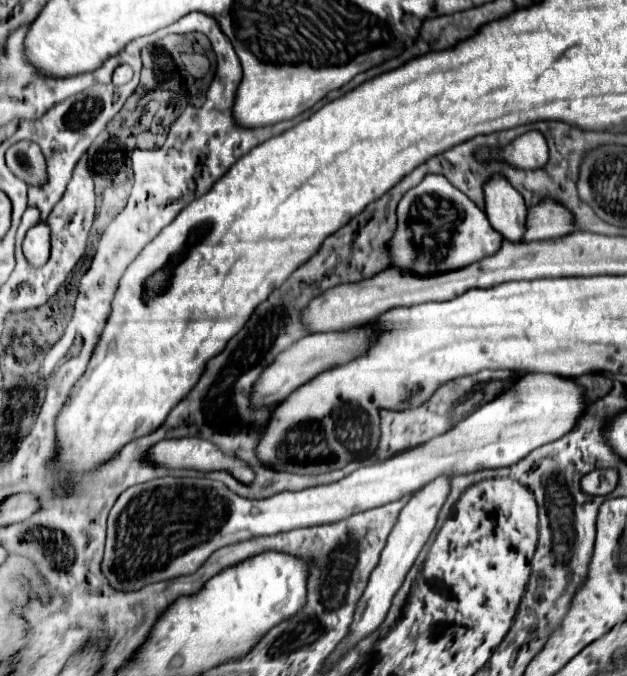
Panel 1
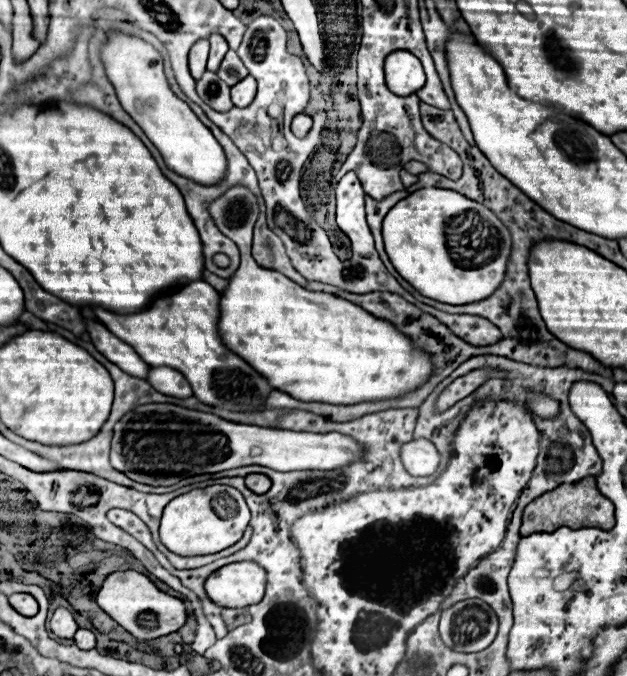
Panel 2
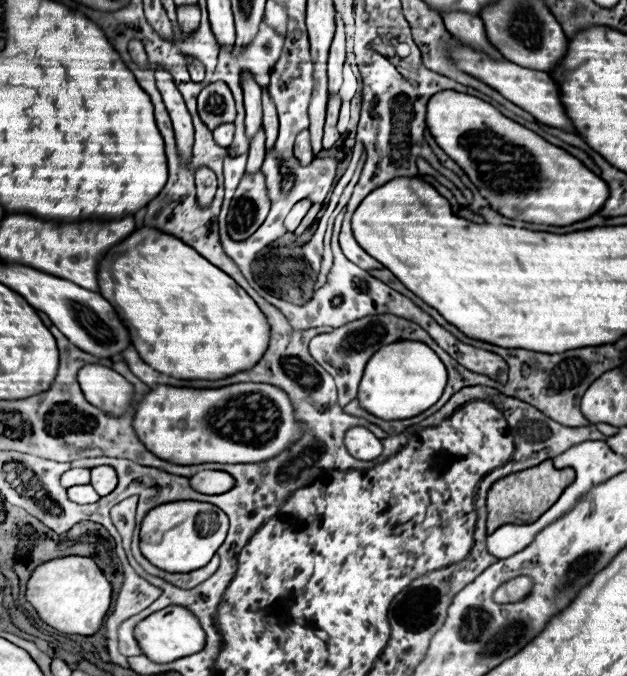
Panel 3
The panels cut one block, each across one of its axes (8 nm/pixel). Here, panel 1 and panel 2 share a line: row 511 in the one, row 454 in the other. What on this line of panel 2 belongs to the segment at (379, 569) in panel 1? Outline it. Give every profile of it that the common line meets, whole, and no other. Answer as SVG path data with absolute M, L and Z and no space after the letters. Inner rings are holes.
M418 438L404 444L402 462L412 476L430 476L438 470L440 454L430 440Z

